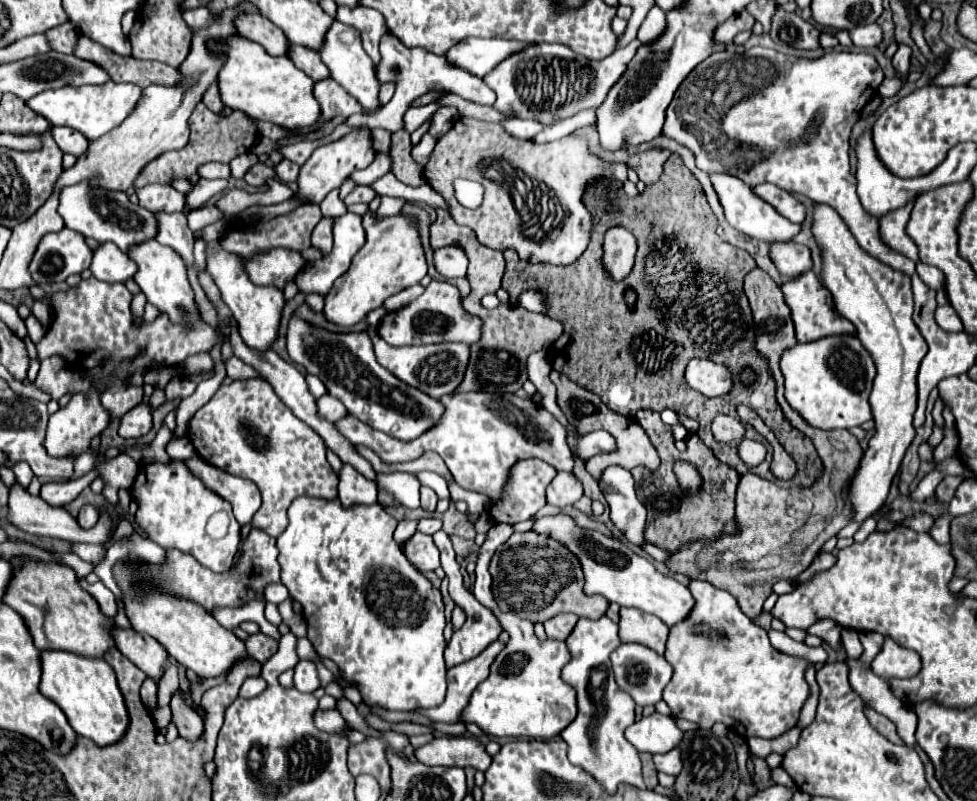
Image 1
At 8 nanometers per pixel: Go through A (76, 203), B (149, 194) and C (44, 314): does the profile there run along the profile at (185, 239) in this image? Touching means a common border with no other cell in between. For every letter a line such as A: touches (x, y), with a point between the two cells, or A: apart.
A: touches (157, 223)
B: touches (168, 212)
C: apart

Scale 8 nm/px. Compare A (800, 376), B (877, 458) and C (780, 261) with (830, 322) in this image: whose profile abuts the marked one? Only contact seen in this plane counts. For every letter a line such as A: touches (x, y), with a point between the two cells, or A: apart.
A: touches (825, 336)
B: touches (834, 304)
C: touches (798, 275)

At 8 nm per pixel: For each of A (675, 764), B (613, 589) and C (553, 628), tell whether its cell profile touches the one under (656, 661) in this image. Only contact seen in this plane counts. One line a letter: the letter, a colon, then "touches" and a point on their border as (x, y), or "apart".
A: apart
B: apart
C: apart

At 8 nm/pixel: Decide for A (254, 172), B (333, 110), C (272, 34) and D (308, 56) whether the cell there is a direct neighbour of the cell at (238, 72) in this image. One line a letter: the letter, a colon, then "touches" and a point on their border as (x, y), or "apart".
A: apart
B: touches (317, 100)
C: touches (262, 47)
D: touches (301, 70)

